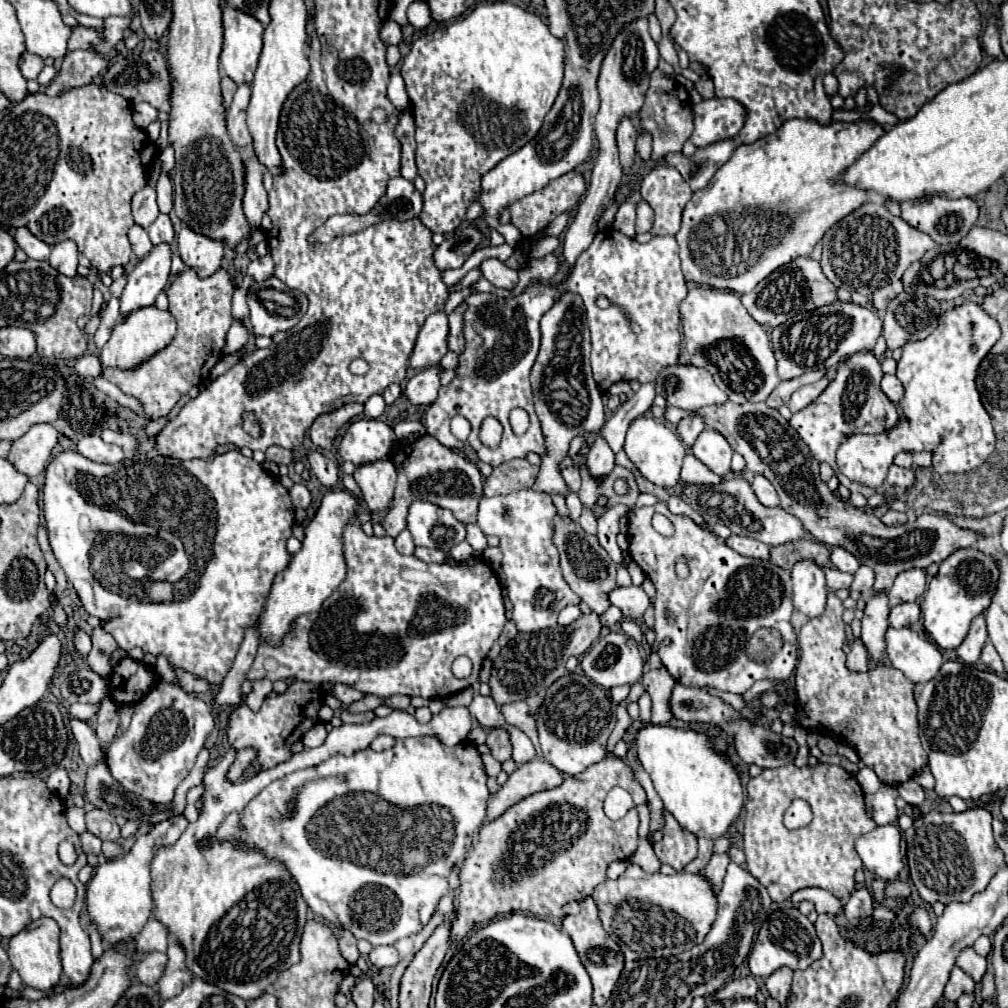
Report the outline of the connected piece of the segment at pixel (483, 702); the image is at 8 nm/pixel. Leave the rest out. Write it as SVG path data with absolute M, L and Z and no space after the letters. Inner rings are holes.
M475 694L473 696L473 702L469 704L469 712L473 718L477 718L477 722L485 728L495 728L495 726L503 726L507 724L497 708L497 704L493 702L491 696L481 696L481 694Z

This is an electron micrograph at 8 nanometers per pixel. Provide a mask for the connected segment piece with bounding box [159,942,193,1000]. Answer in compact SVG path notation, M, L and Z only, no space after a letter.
M171 942L167 948L167 956L169 956L169 962L167 962L165 974L159 980L159 992L161 992L161 998L165 1000L177 996L185 988L185 984L193 982L193 972L185 968L185 950L181 948L181 944Z

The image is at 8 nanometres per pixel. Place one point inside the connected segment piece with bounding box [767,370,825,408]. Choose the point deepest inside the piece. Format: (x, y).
(785, 388)

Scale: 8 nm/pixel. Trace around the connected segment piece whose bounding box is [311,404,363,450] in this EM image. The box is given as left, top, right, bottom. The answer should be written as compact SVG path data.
M345 404L333 412L317 416L317 420L311 424L313 446L321 450L331 450L337 430L343 426L343 422L349 422L353 416L361 412L363 412L363 404Z

